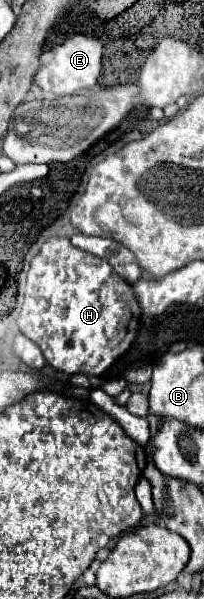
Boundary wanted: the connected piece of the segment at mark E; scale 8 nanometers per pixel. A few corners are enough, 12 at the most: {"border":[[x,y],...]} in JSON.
{"border":[[76,34],[54,49],[34,83],[54,95],[100,77],[103,46]]}

